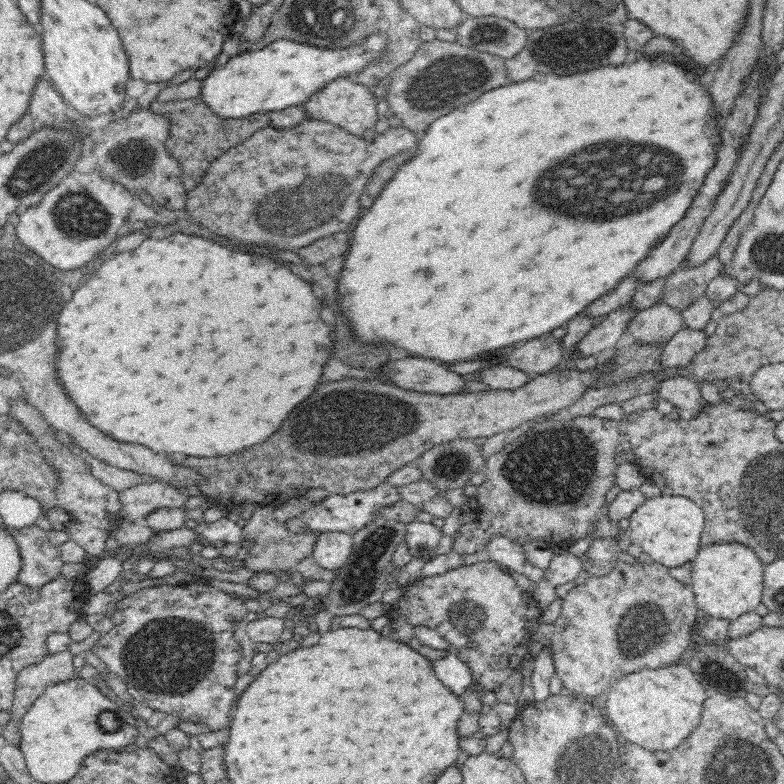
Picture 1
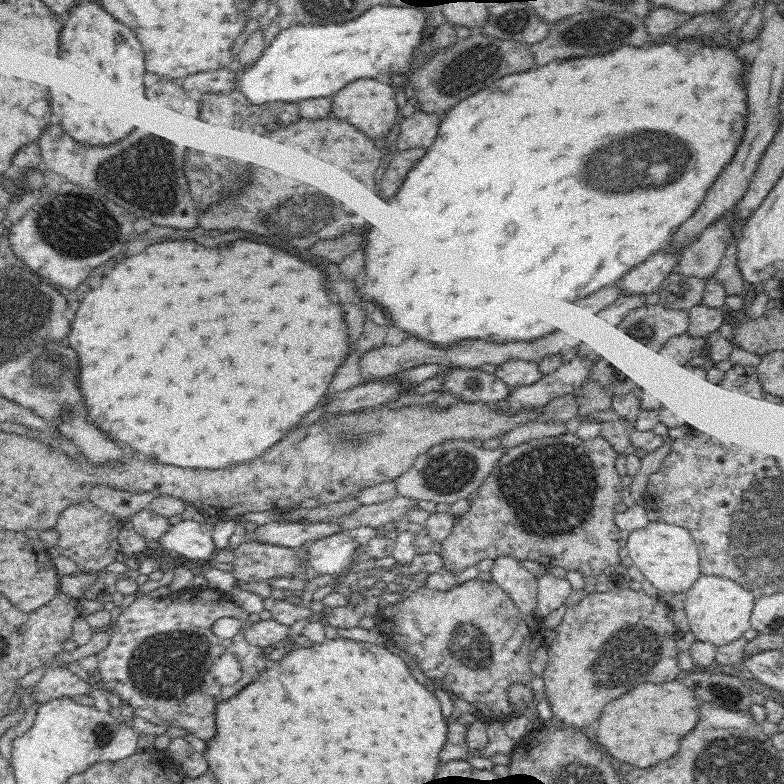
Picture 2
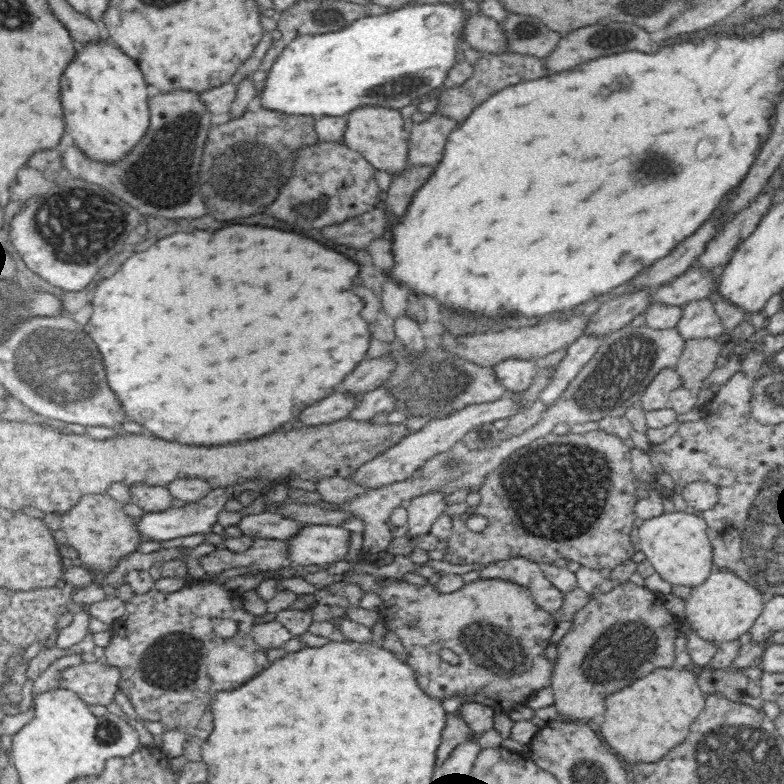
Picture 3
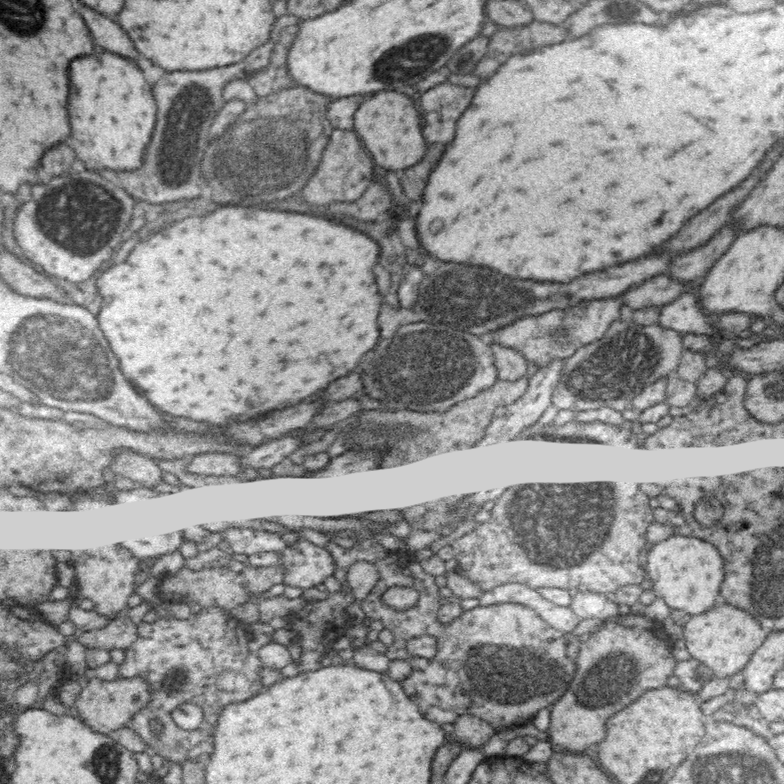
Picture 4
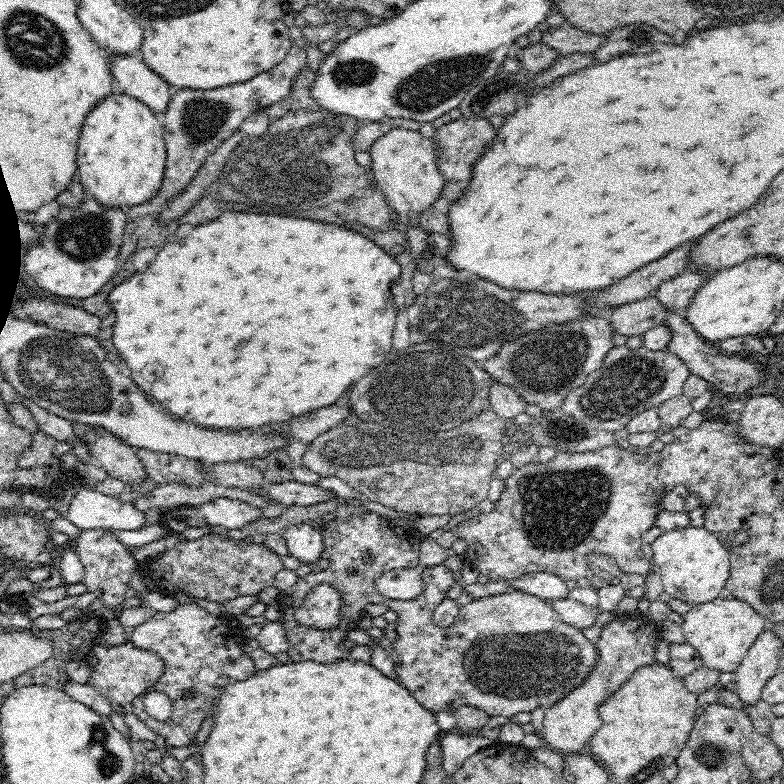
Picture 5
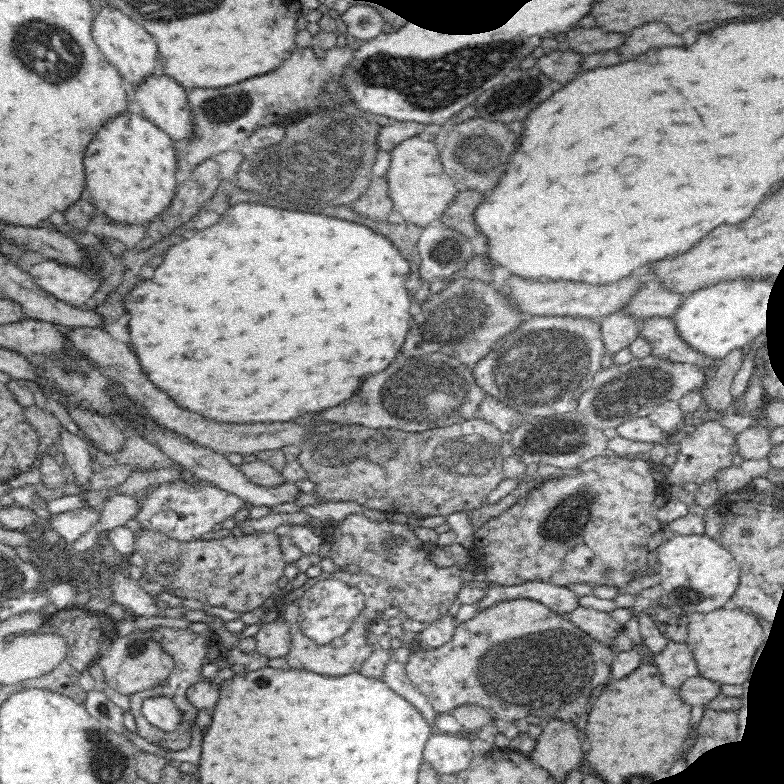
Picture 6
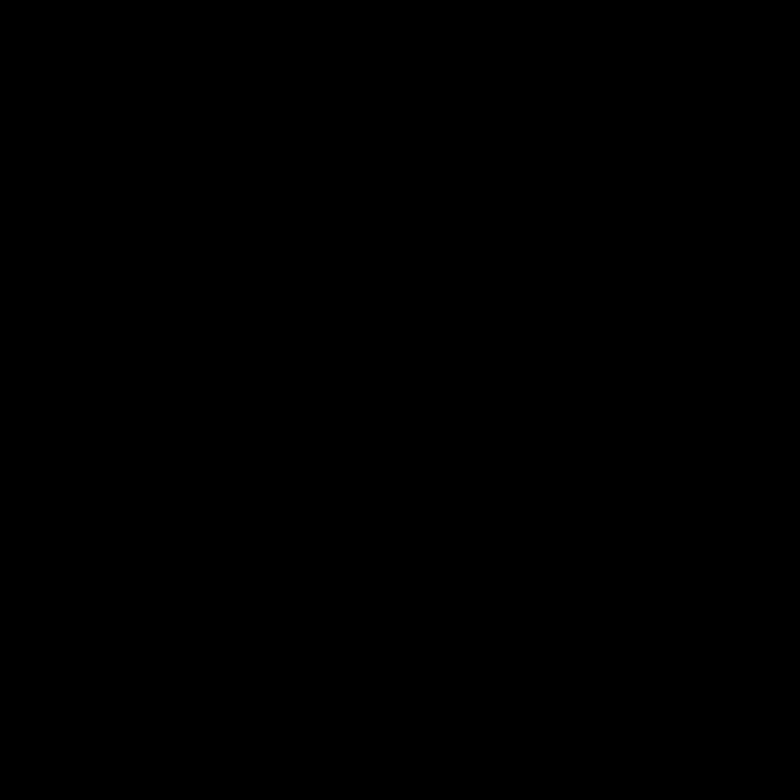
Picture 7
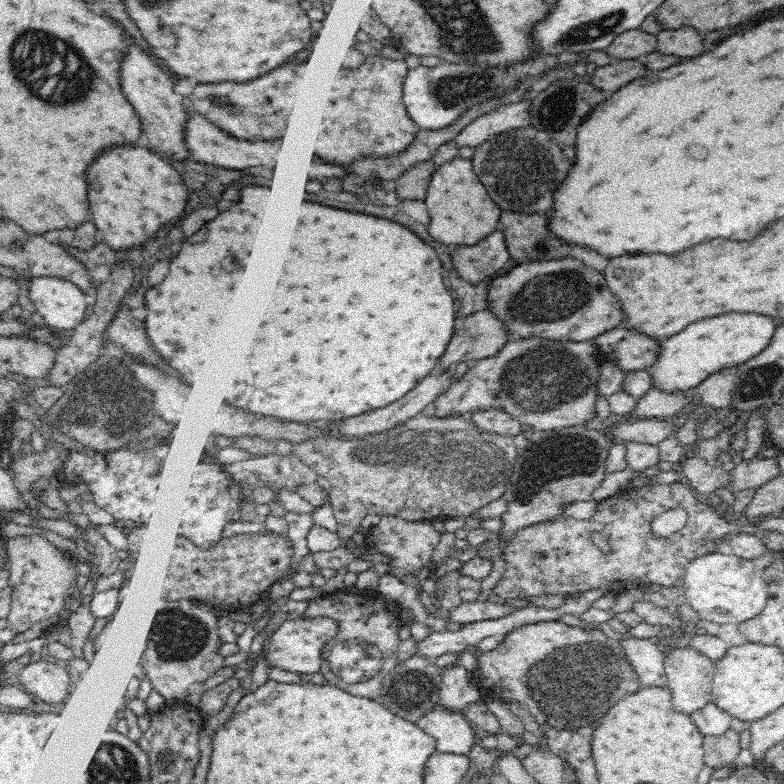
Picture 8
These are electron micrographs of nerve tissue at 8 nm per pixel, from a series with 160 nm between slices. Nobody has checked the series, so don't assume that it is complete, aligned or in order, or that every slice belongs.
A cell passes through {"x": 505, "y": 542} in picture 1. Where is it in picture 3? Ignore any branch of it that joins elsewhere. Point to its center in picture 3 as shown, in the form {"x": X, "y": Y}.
{"x": 524, "y": 572}

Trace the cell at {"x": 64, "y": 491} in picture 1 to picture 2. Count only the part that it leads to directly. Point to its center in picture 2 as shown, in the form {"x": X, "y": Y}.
{"x": 88, "y": 536}

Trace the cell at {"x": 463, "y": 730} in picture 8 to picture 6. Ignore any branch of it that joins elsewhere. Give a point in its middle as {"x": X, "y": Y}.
{"x": 396, "y": 676}

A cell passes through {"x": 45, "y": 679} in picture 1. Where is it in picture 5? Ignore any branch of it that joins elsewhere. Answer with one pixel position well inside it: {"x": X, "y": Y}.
{"x": 123, "y": 672}

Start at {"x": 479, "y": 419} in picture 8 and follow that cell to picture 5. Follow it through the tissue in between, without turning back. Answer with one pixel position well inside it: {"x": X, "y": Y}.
{"x": 503, "y": 401}

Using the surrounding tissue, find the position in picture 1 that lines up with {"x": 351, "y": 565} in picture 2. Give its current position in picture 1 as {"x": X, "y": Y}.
{"x": 354, "y": 557}

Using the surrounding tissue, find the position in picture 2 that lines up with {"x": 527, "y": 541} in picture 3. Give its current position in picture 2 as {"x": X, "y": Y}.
{"x": 522, "y": 552}

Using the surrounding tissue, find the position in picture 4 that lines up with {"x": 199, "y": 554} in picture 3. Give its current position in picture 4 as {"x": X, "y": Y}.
{"x": 201, "y": 573}

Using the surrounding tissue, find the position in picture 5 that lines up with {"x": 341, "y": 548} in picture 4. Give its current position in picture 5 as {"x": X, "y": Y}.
{"x": 339, "y": 529}

